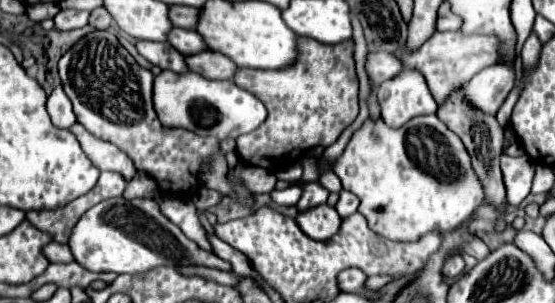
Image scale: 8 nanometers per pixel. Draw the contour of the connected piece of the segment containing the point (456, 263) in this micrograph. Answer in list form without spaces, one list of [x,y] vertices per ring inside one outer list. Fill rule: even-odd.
[[[454,254],[454,256],[446,258],[444,268],[442,268],[442,274],[444,274],[444,276],[448,276],[448,278],[458,278],[462,272],[464,272],[464,260],[462,260],[460,254]]]

